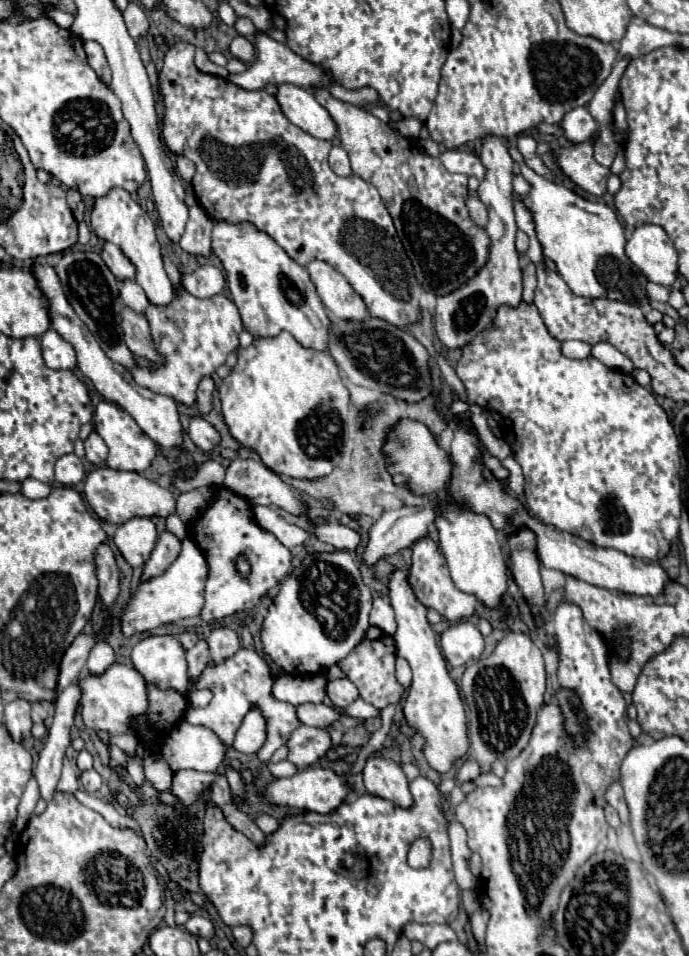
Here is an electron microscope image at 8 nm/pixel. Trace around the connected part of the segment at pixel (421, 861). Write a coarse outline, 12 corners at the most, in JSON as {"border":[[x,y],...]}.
{"border":[[429,838],[409,846],[411,868],[427,868],[433,856]]}

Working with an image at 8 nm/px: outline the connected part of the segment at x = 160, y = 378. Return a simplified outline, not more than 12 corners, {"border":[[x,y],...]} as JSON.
{"border":[[183,288],[145,312],[165,356],[131,368],[137,384],[189,406],[199,380],[239,348],[225,294]]}

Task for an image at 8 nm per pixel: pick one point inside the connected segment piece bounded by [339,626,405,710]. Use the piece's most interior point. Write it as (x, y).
(371, 666)

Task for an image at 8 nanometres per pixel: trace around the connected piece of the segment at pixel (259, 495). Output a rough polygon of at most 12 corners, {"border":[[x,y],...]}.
{"border":[[233,460],[223,486],[293,516],[309,514],[273,470]]}

